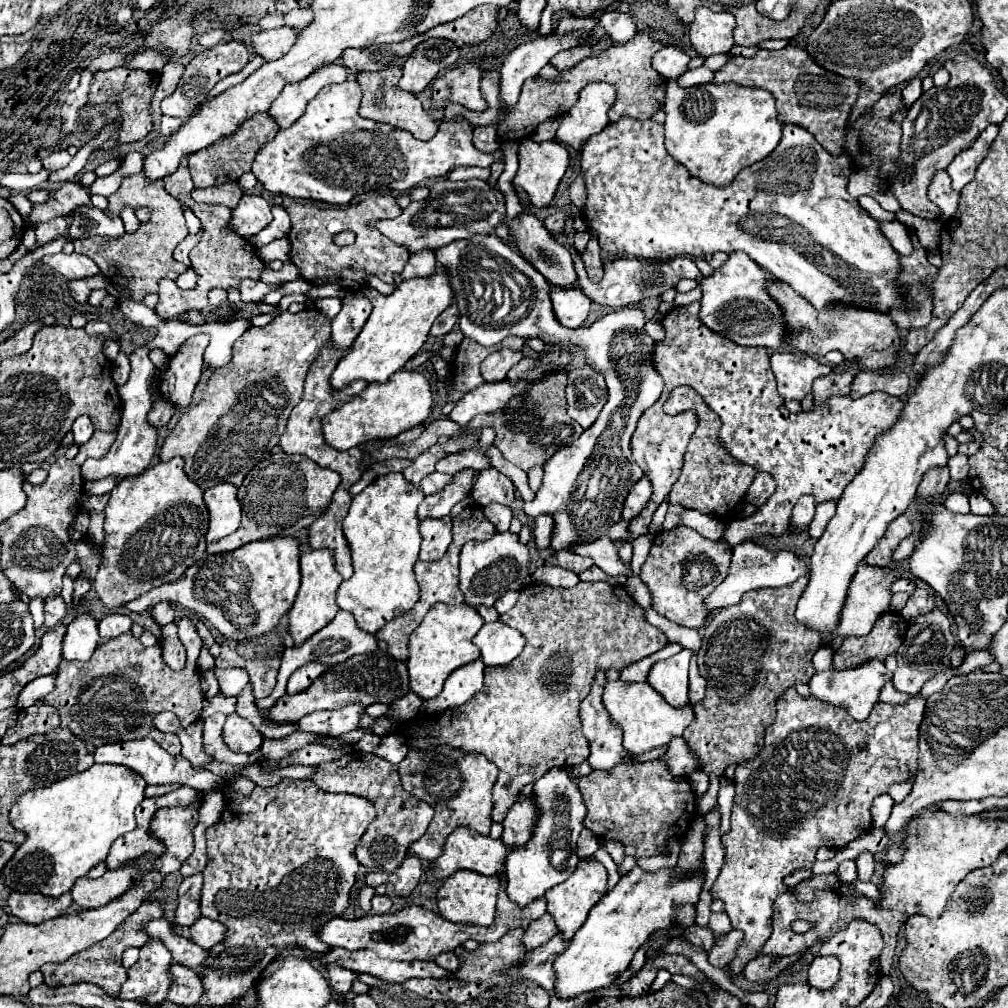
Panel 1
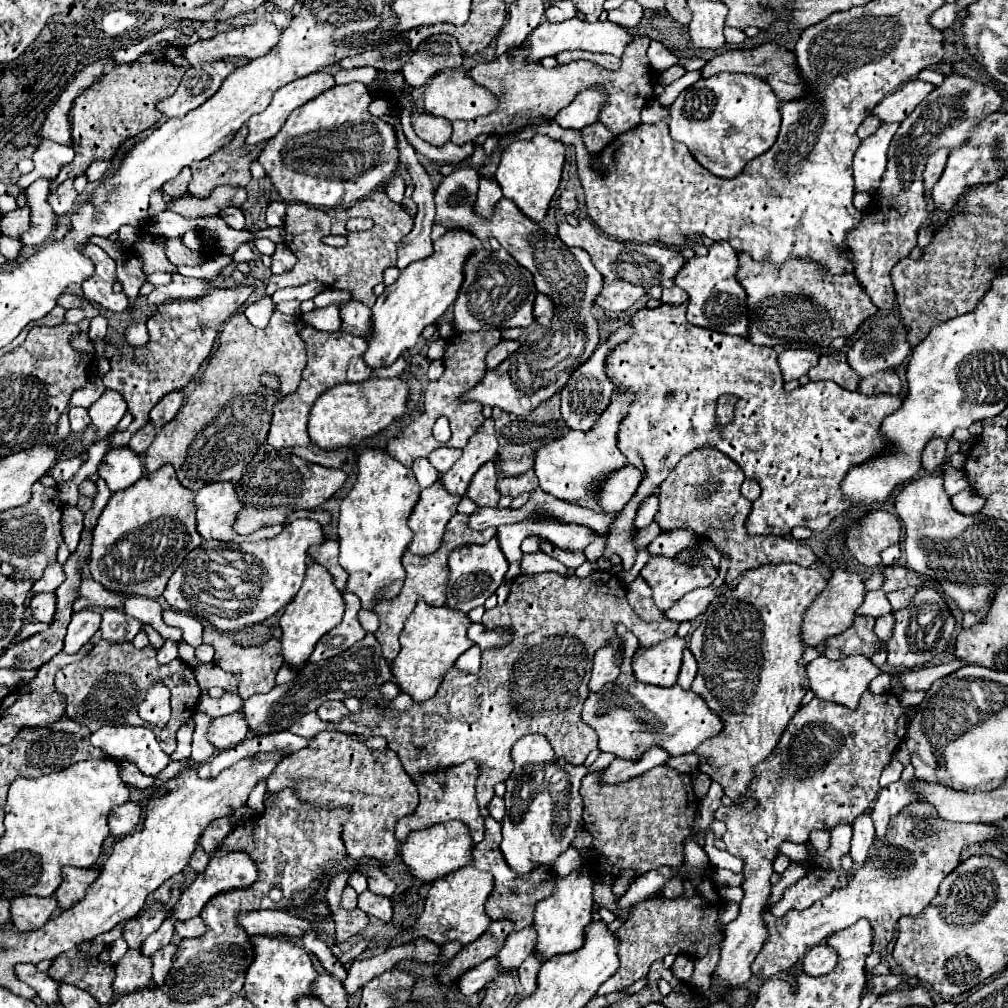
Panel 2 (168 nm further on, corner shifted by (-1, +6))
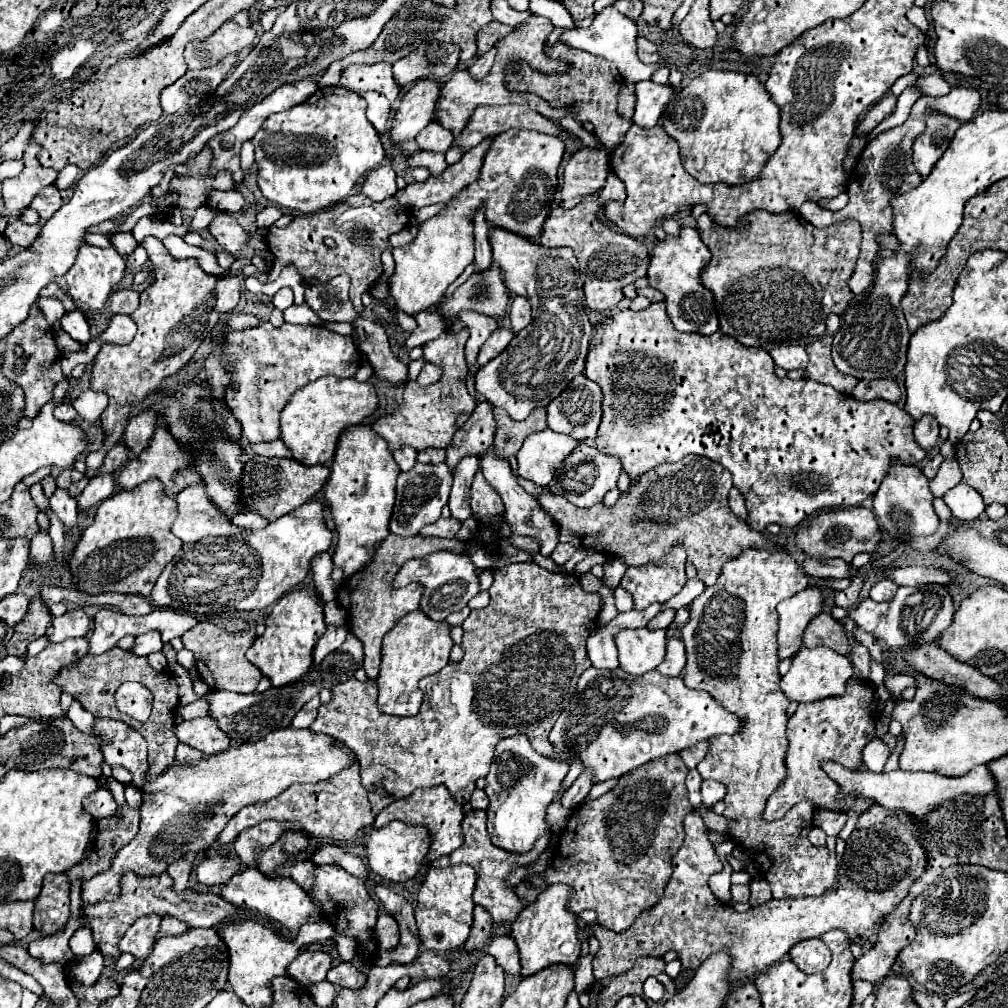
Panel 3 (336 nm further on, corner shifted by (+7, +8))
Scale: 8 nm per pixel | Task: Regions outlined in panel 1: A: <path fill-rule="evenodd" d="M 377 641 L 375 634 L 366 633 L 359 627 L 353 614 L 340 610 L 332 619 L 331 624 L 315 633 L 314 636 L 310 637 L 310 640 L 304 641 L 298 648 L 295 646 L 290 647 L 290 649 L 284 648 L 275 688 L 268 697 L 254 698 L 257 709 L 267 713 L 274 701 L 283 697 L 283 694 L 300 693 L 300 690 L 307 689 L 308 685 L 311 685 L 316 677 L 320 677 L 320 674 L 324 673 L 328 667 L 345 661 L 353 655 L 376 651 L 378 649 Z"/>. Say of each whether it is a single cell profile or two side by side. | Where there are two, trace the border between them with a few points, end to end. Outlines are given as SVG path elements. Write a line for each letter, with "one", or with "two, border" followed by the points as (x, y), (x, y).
A: two, border (328, 666), (312, 661), (299, 667), (286, 680), (286, 693)

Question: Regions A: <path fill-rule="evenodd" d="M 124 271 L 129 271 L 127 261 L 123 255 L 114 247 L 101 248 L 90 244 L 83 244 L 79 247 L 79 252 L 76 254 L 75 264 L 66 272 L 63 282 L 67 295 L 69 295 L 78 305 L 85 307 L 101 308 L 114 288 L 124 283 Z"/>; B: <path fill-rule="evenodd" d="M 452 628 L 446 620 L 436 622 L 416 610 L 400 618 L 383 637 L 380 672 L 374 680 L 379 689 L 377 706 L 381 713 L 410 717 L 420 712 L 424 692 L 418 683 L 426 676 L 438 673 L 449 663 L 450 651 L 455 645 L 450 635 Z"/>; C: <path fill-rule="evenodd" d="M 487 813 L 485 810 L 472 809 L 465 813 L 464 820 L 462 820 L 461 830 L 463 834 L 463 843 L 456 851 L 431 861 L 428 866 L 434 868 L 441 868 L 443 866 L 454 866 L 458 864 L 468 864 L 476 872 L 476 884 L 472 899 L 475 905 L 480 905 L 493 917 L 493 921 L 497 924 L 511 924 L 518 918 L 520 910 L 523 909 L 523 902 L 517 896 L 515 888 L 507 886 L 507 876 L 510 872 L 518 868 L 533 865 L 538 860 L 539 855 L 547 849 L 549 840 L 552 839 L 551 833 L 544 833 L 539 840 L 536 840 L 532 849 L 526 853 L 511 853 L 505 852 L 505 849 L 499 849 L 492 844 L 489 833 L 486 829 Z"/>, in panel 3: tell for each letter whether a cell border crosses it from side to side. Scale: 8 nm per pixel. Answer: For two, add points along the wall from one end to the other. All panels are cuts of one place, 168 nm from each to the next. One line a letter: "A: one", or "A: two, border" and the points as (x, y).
A: one
B: one
C: one

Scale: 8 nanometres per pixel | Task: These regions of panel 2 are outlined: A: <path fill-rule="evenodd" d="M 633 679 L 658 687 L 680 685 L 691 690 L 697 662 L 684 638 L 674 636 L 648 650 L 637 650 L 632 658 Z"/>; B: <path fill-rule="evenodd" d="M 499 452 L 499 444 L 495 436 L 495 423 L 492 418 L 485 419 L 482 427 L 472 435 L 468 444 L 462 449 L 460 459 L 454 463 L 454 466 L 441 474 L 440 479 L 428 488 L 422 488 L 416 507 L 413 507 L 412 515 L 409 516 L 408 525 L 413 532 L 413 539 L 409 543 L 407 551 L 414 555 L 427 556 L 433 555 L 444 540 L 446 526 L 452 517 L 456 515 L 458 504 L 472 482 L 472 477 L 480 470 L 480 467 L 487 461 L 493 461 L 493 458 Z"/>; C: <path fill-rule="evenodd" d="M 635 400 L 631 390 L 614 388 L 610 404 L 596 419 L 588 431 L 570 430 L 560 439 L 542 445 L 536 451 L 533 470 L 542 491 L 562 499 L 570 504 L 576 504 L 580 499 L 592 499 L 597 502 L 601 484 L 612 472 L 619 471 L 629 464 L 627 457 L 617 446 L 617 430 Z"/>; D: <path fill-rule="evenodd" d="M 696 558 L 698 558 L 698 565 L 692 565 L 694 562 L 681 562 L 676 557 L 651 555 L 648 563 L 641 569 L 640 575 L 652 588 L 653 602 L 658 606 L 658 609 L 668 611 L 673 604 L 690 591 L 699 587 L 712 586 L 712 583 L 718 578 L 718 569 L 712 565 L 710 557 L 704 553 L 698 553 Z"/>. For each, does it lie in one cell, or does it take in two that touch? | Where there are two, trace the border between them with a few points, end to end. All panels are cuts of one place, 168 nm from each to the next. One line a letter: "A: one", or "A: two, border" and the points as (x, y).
A: two, border (687, 648), (682, 652), (680, 670), (676, 680), (677, 684)
B: two, border (439, 480), (446, 490), (461, 496)
C: one
D: one

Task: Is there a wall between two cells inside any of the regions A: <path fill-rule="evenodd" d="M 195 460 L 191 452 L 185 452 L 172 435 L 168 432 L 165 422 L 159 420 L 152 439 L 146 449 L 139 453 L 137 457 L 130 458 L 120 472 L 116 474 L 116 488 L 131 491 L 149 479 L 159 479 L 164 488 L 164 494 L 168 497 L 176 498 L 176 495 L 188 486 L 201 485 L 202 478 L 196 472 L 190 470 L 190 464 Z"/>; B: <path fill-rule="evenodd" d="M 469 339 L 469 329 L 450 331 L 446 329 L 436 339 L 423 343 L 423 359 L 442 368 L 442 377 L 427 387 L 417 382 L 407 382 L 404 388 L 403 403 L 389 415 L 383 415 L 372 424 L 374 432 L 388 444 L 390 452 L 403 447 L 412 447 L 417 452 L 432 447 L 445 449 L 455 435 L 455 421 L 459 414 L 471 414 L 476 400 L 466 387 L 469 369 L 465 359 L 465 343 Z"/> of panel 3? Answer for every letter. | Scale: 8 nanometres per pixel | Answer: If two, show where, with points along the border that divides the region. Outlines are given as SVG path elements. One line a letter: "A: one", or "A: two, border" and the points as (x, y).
A: one
B: one

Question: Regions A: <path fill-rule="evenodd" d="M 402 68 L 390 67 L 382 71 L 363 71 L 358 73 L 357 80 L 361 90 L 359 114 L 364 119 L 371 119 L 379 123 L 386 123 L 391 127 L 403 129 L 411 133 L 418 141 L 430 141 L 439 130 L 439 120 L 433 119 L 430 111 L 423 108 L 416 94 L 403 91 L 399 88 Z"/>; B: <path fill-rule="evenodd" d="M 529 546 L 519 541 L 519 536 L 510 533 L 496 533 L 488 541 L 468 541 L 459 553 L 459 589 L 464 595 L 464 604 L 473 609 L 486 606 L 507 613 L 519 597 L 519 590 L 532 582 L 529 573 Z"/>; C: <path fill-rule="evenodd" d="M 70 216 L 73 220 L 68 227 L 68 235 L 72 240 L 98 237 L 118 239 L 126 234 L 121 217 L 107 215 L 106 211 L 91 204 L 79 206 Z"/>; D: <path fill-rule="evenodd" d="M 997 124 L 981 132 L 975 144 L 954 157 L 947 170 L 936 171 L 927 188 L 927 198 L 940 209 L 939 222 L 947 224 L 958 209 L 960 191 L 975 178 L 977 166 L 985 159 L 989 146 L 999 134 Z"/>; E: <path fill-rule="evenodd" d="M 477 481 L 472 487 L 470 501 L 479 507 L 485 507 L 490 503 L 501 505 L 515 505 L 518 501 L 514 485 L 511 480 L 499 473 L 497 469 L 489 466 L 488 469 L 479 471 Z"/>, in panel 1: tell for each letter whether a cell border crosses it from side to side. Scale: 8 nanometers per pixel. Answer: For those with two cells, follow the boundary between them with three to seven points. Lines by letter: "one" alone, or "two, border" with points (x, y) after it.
A: one
B: two, border (518, 590), (511, 589), (507, 591), (493, 605)
C: one
D: two, border (946, 170), (947, 176), (950, 179), (950, 186), (959, 192)
E: one

